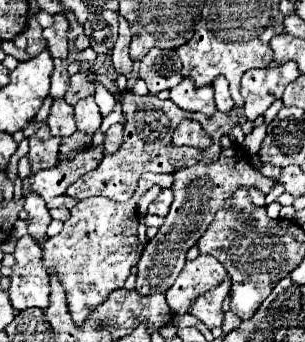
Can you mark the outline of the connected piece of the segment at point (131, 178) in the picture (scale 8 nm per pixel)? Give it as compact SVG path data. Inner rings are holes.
M83 70L83 72L77 72L71 76L71 86L65 94L65 102L67 104L77 104L77 100L83 100L87 96L93 96L95 94L95 88L97 84L105 86L117 102L121 102L123 106L123 116L125 116L125 132L123 132L123 144L117 152L113 154L107 154L103 156L103 162L99 164L97 170L93 172L87 172L85 176L81 176L75 184L71 184L67 188L67 196L75 198L75 200L81 200L81 198L87 198L87 196L105 196L105 198L111 198L115 202L125 202L133 196L135 188L137 188L137 180L143 172L177 172L181 168L189 168L197 162L215 162L221 154L221 136L227 136L233 126L239 124L239 118L237 118L237 112L231 110L229 114L221 114L221 112L215 112L213 118L207 118L204 114L191 114L191 112L185 112L181 110L173 100L159 100L157 96L153 94L147 94L147 96L137 96L133 94L131 90L119 90L117 82L111 80L107 74L95 74L97 80L95 82L89 82L89 70ZM183 118L198 118L198 121L202 124L203 129L211 136L213 140L213 146L207 148L207 150L197 150L197 148L175 148L171 144L171 134L175 132L177 124L183 120Z

